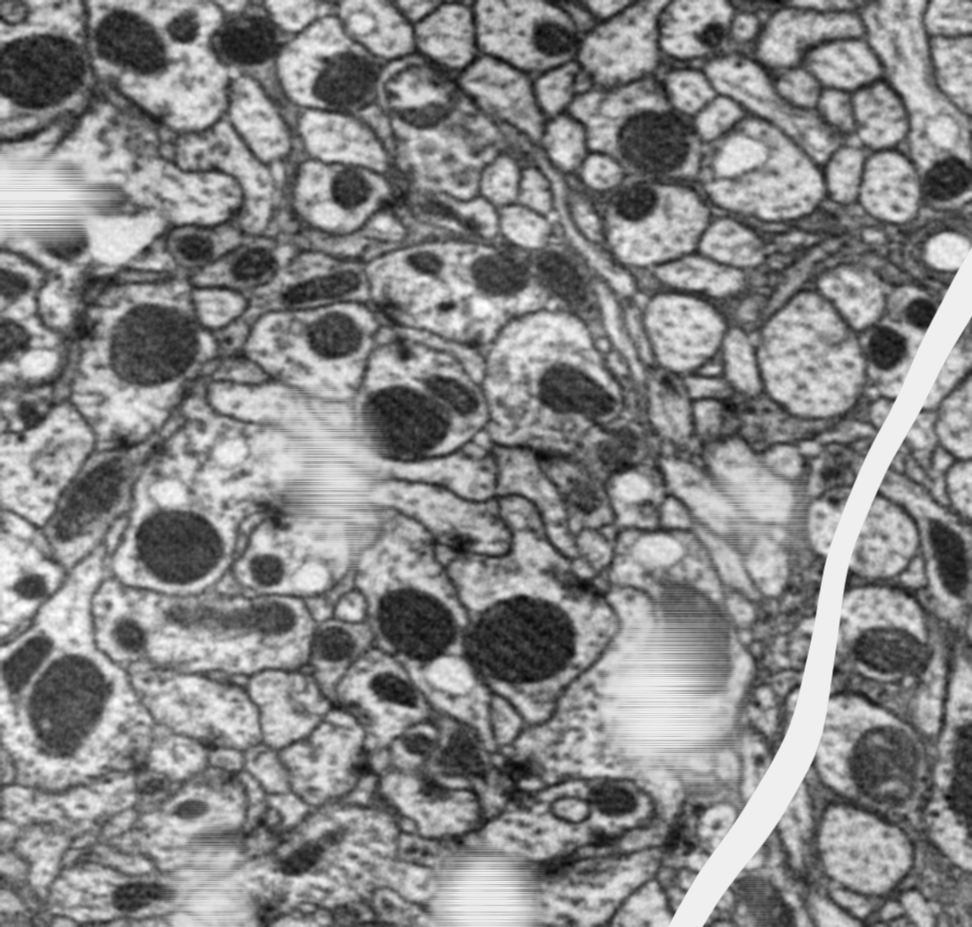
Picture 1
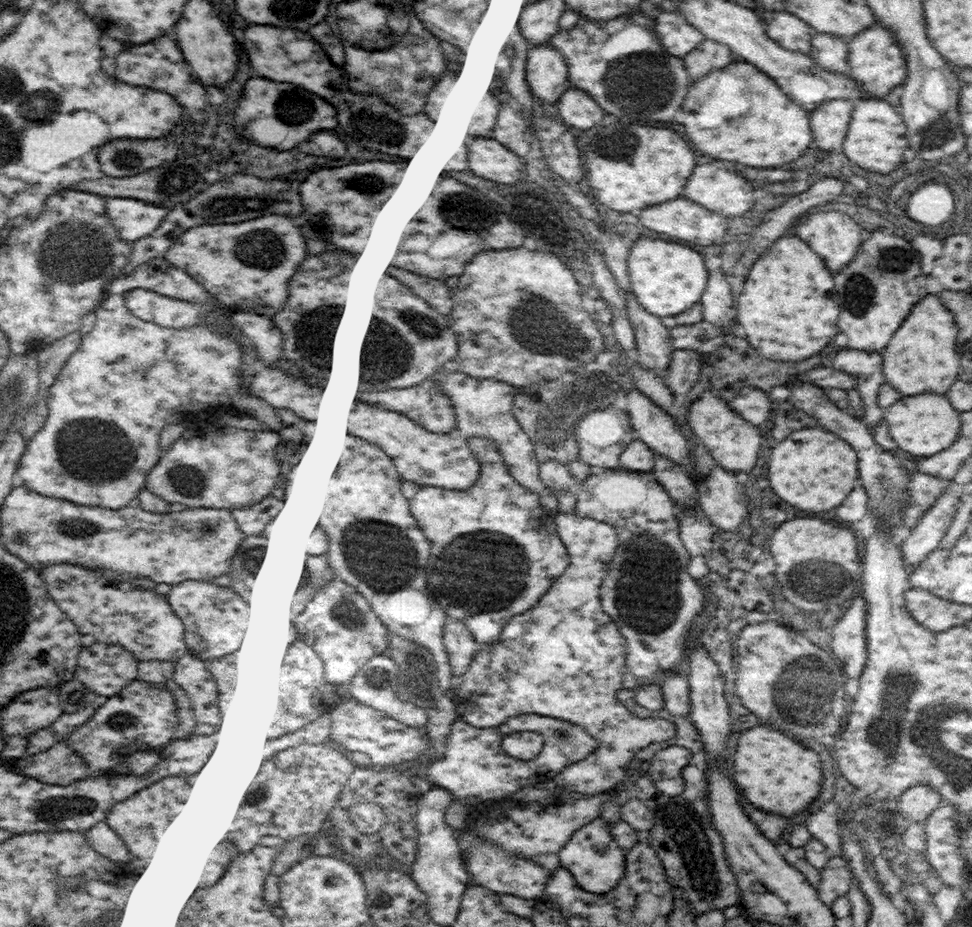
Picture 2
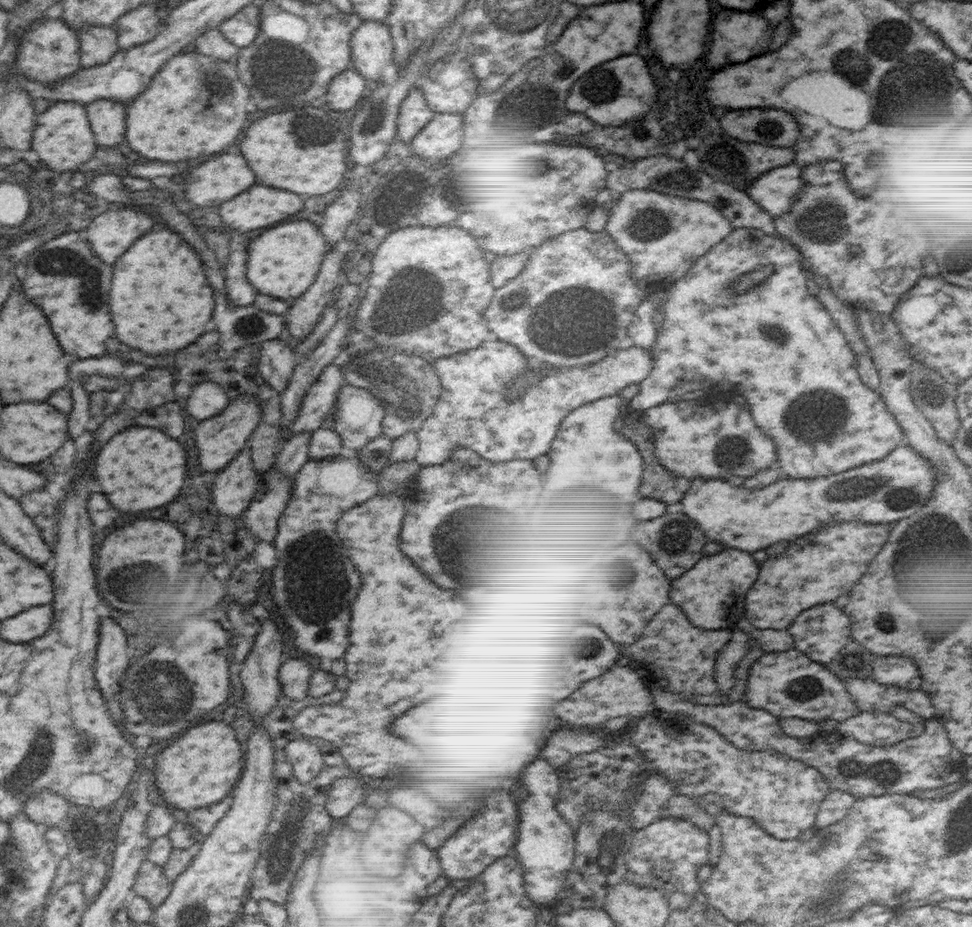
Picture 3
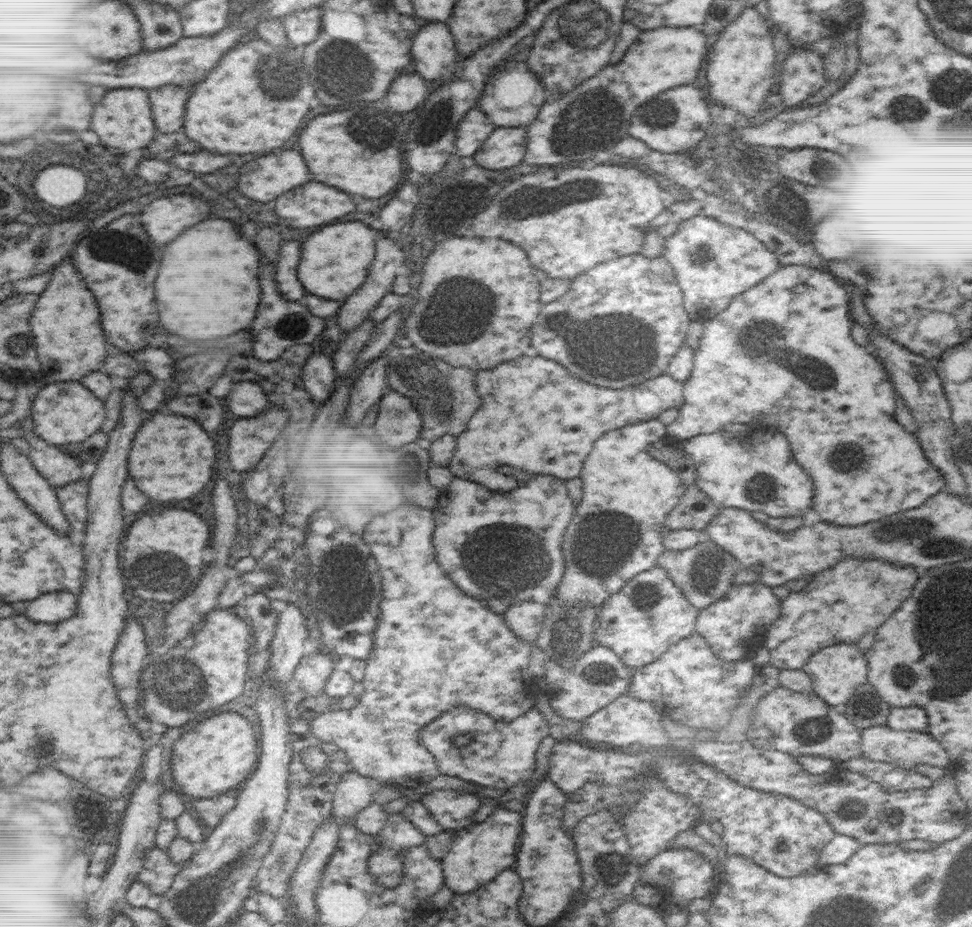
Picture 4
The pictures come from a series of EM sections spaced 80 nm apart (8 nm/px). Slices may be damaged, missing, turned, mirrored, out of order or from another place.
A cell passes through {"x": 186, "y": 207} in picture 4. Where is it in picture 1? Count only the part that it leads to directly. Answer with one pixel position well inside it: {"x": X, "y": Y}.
{"x": 856, "y": 292}

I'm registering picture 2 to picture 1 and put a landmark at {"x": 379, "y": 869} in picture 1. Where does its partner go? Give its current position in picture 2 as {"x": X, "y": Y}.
{"x": 333, "y": 801}

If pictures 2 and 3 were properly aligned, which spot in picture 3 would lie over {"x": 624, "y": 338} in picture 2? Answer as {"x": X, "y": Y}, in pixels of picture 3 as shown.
{"x": 331, "y": 321}

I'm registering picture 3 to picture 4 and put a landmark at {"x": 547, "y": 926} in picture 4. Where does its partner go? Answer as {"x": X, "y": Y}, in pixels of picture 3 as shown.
{"x": 548, "y": 905}

